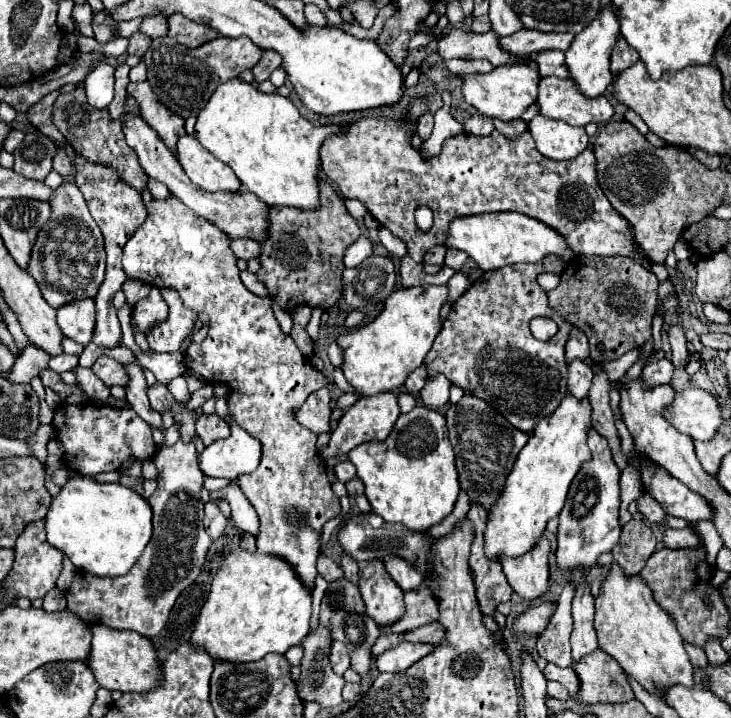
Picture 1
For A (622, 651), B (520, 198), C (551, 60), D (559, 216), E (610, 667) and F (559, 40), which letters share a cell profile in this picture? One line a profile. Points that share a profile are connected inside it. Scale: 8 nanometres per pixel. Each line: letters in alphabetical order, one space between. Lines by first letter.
A
B D
C
E
F

